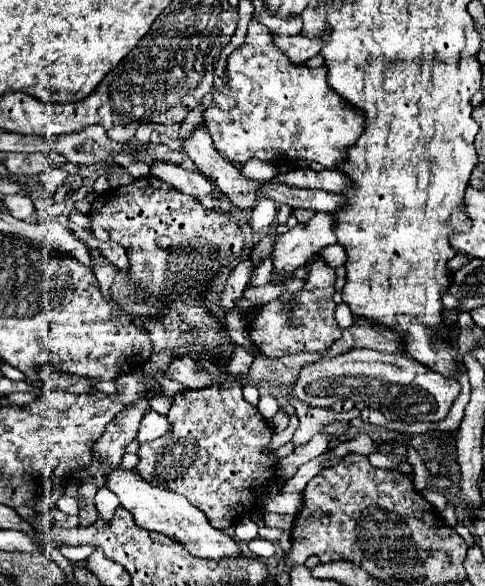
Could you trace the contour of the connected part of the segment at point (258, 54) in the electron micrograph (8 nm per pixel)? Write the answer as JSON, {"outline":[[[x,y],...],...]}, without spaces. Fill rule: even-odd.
{"outline":[[[253,18],[249,22],[249,34],[245,44],[229,56],[227,80],[231,88],[227,92],[215,92],[215,106],[207,108],[203,120],[213,138],[213,146],[229,162],[239,164],[245,164],[249,158],[277,164],[283,162],[285,156],[287,160],[315,160],[323,164],[323,168],[337,168],[337,164],[343,164],[347,160],[347,150],[357,142],[361,130],[365,128],[365,116],[361,108],[345,102],[329,86],[325,66],[295,68],[293,64],[289,64],[289,60],[285,60],[285,54],[279,52],[279,48],[273,46],[271,40],[271,32],[257,18]]]}

